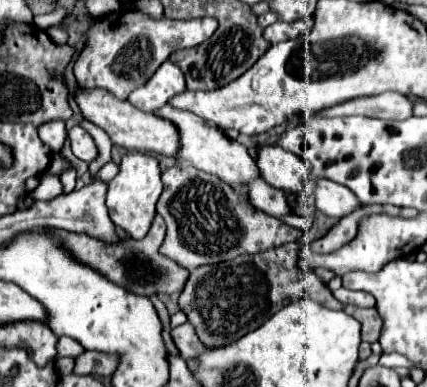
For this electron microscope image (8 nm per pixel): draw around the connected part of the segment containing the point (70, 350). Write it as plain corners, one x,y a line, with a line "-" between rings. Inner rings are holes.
61,336
59,340
57,340
57,356
61,358
61,356
71,356
71,358
77,358
79,354
83,354
85,352
85,348
77,342
77,340
73,340
73,338
69,338
69,336

